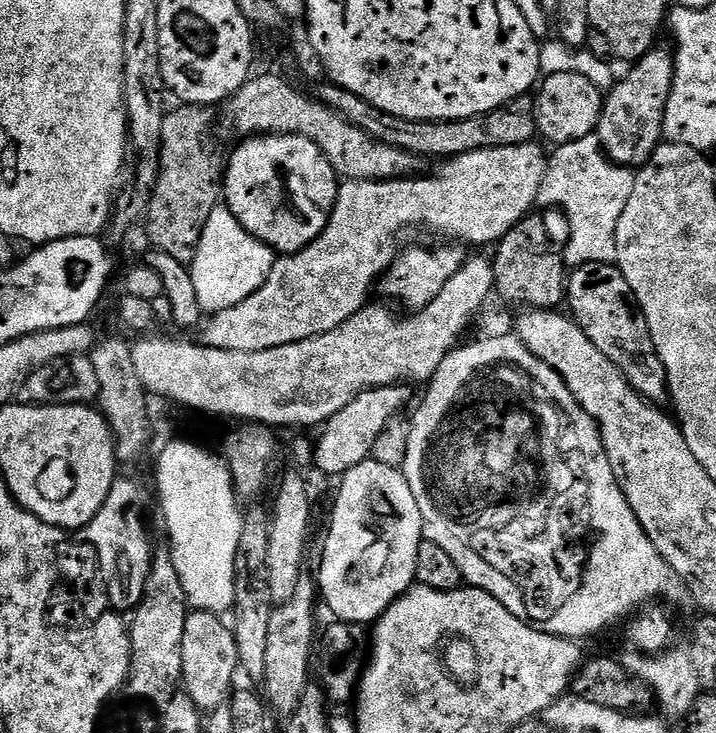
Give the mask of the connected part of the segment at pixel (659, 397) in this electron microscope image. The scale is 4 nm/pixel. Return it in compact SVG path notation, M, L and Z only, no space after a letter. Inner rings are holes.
M587 264L571 269L566 280L566 308L586 338L590 338L590 342L594 342L594 346L618 366L626 382L630 382L643 400L657 406L669 403L666 366L662 366L654 338L650 338L650 326L646 326L646 318L640 313L630 282L626 282L620 268L615 264Z

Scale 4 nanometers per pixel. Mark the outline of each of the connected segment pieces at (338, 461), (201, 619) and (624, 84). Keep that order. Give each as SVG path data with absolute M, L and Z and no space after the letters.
M404 384L371 388L369 392L358 394L350 406L342 406L342 410L338 410L338 414L331 416L319 429L320 437L315 437L314 468L328 476L343 478L351 468L369 459L374 450L374 442L378 434L382 434L386 422L405 411L404 407L408 404L407 390Z
M194 610L188 614L185 629L183 630L183 674L181 681L186 695L191 698L196 708L204 714L210 713L214 709L225 705L233 687L231 684L234 680L234 676L236 672L238 673L240 668L235 631L229 625L227 627L223 620L224 618L217 613Z
M663 46L651 48L641 60L635 61L629 68L632 69L625 76L621 75L611 92L607 93L604 112L600 116L598 135L600 144L612 163L621 166L643 166L656 153L664 140L664 115L666 106L670 102L672 83L676 73L673 49L671 47L663 48Z

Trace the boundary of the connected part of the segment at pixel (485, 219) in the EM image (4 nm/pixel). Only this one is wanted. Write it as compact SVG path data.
M533 142L501 148L479 148L470 154L445 159L441 163L444 165L433 176L420 174L403 180L344 180L336 189L336 205L326 230L322 230L322 234L301 252L284 254L276 259L266 282L257 292L250 294L246 302L238 302L238 306L230 306L230 310L211 313L199 329L199 343L218 350L274 350L278 346L290 346L306 338L326 334L334 330L334 326L342 326L346 318L361 312L369 303L368 295L372 288L374 292L378 281L401 251L402 245L396 239L411 228L437 232L448 239L445 241L459 242L464 246L495 245L523 216L529 215L537 207L549 158L549 153L543 152L538 145Z

